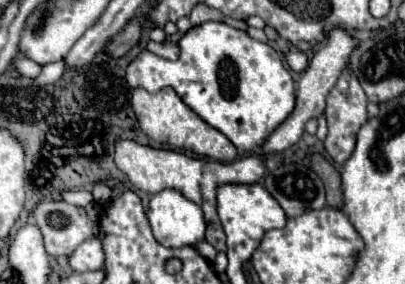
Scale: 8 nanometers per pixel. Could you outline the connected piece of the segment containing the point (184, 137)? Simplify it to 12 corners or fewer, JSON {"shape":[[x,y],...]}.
{"shape":[[136,88],[142,132],[160,144],[230,162],[237,149],[172,88]]}

